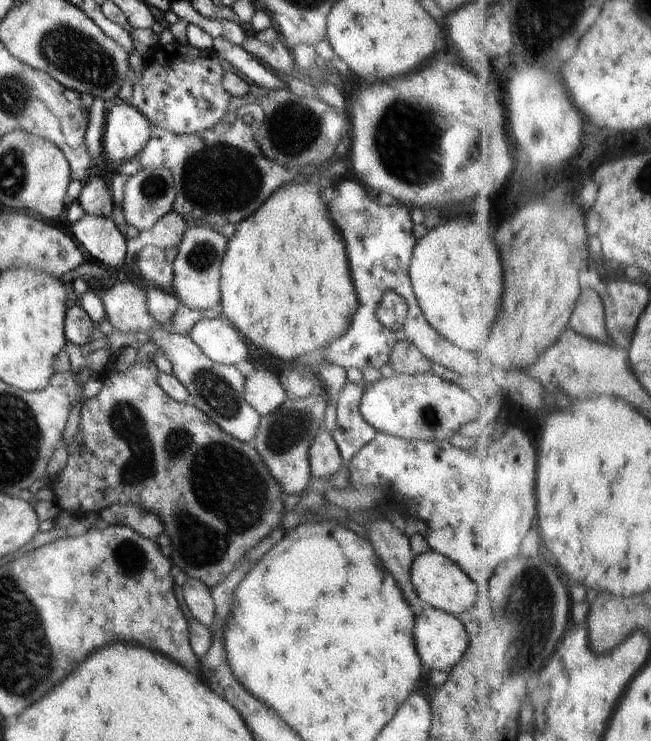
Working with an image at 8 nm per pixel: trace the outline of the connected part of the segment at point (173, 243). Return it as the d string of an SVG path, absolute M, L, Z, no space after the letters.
M172 210L156 221L152 228L139 232L136 238L127 239L127 250L134 255L137 248L156 246L158 248L176 248L182 242L188 226L178 212Z

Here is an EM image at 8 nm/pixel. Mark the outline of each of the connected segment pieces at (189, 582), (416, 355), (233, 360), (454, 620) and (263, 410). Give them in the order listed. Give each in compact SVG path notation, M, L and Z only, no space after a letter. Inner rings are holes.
M182 578L180 585L183 589L184 602L192 616L202 622L204 626L210 626L216 618L215 604L210 596L210 588L195 578Z
M400 341L389 356L389 363L397 374L415 375L432 372L432 365L426 356L412 344Z
M223 317L199 320L189 337L210 360L223 365L234 366L250 357L246 338Z
M420 601L420 612L415 616L412 640L426 671L450 672L468 650L469 638L469 632L456 615L432 608Z
M261 366L246 377L245 397L260 418L272 414L288 399L278 379L278 373Z

